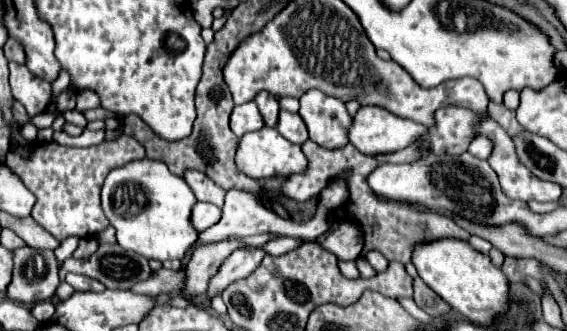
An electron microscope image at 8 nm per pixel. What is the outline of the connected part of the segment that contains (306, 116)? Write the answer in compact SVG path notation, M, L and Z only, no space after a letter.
M306 91L299 99L300 117L304 119L310 139L328 149L344 147L348 143L348 129L352 125L352 117L346 111L346 105L328 97L322 91Z

